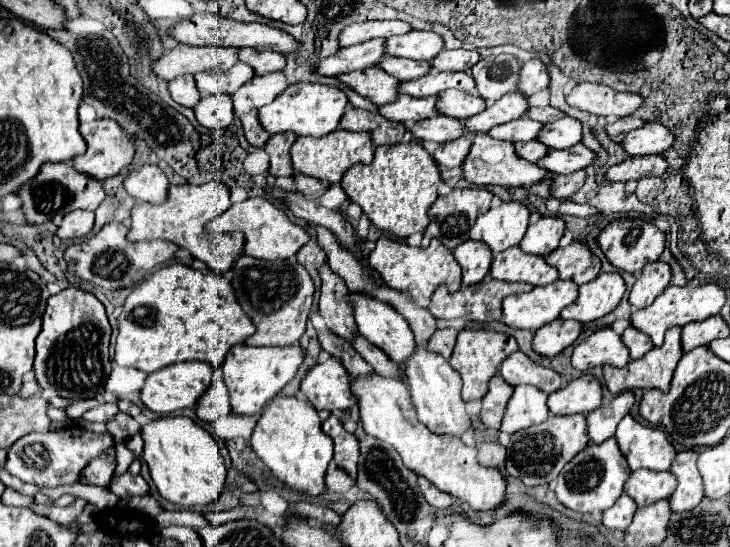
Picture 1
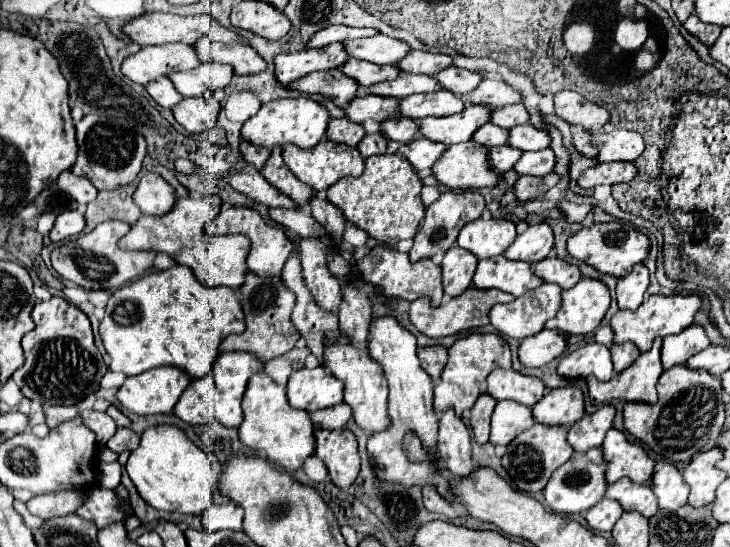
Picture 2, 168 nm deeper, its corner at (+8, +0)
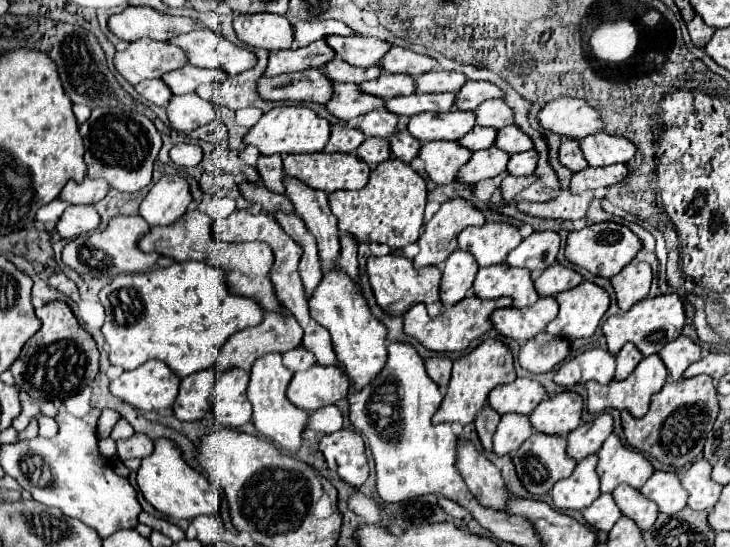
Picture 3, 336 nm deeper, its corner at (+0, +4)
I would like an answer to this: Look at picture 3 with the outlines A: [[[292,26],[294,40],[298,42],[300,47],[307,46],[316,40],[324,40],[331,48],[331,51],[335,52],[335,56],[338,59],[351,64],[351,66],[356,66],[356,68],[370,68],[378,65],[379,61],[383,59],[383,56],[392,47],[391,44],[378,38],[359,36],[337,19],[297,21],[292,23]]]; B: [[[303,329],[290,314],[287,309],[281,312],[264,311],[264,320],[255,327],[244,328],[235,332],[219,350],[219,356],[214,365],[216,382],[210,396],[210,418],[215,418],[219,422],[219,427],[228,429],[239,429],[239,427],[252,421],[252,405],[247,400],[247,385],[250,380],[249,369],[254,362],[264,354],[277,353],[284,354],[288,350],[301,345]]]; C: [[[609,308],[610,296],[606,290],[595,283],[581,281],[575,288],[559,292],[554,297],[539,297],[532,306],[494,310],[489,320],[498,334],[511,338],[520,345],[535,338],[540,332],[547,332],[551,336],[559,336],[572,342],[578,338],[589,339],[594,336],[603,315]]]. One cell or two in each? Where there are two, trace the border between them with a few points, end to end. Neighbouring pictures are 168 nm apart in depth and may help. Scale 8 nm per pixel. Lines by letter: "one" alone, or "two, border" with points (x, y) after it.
A: two, border (355, 34), (346, 36), (331, 34), (323, 39)
B: two, border (248, 371), (232, 368), (223, 371), (216, 377)
C: two, border (554, 297), (557, 303), (557, 312), (544, 328), (544, 331)

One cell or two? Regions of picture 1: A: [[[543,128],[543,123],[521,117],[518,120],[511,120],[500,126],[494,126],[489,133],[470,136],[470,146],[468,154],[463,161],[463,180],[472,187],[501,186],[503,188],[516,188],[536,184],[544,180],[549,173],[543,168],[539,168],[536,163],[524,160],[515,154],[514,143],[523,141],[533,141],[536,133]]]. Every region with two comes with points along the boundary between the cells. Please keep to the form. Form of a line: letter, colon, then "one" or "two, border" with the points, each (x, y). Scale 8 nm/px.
A: two, border (487, 135), (500, 140), (513, 143)

